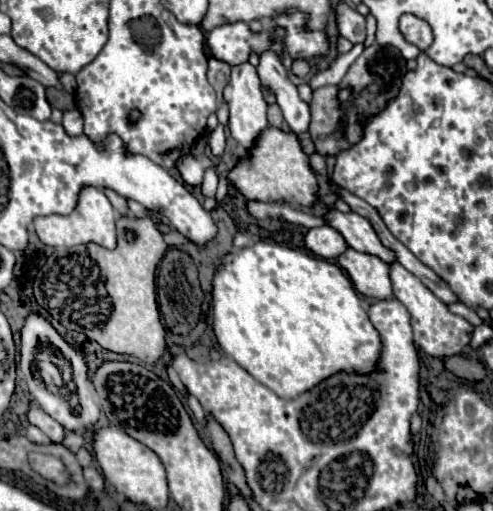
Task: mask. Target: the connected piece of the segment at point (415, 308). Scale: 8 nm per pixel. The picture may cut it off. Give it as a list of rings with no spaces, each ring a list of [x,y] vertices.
[[[389,263],[389,279],[391,279],[393,295],[411,313],[413,339],[415,339],[417,347],[421,347],[425,353],[441,359],[441,357],[447,357],[447,355],[457,355],[469,345],[471,333],[473,333],[473,325],[469,321],[465,321],[463,317],[453,315],[447,309],[447,305],[441,299],[437,299],[429,289],[425,289],[425,285],[413,273],[409,273],[399,263]]]

